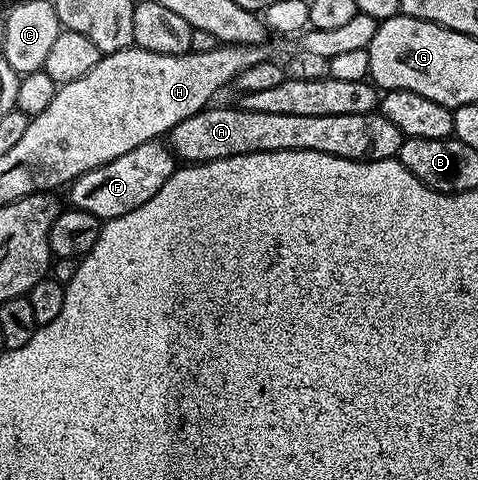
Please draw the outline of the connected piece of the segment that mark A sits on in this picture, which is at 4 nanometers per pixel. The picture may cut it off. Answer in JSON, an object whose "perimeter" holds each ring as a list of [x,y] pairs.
{"perimeter":[[[205,107],[194,116],[181,120],[169,131],[167,142],[174,157],[187,164],[198,162],[214,162],[226,159],[227,156],[251,155],[261,151],[319,151],[327,152],[327,156],[339,156],[356,162],[374,162],[396,158],[403,141],[403,135],[391,120],[387,120],[380,112],[360,114],[359,116],[300,116],[294,114],[270,114],[266,112],[245,111],[241,107],[215,108]]]}

